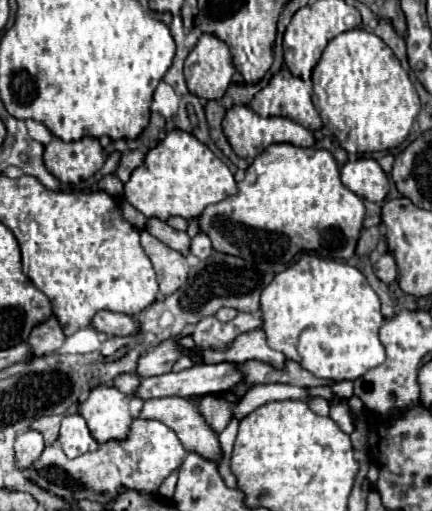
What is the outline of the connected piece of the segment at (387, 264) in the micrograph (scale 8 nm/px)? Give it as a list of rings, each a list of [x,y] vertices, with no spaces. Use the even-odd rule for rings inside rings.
[[[390,252],[382,254],[382,256],[378,258],[378,262],[374,264],[374,274],[376,274],[382,282],[386,282],[386,284],[390,284],[390,282],[396,280],[396,272],[398,272],[398,268],[396,268],[394,256],[392,256]]]

